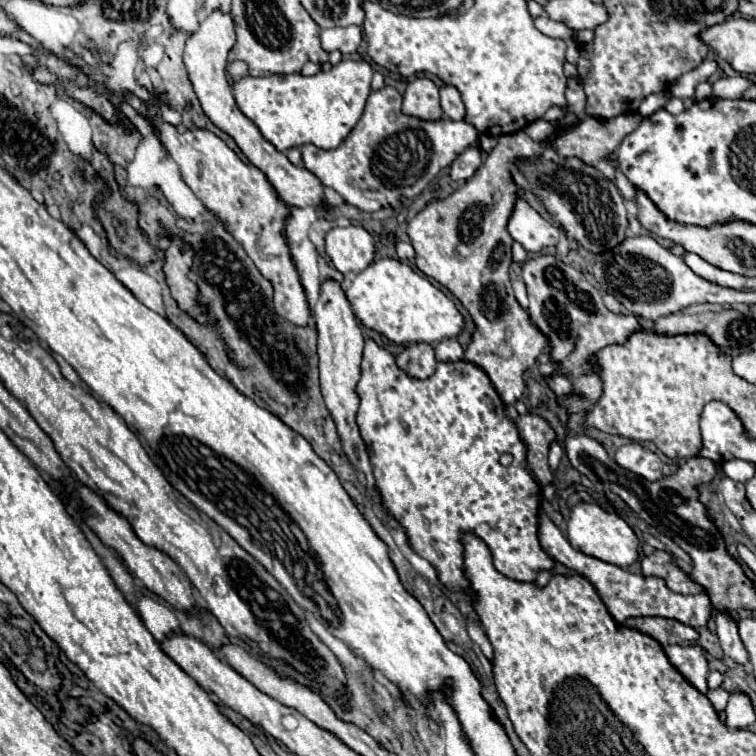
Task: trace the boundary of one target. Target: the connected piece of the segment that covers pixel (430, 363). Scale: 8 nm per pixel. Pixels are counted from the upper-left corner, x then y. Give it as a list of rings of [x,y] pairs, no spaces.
[[[426,342],[410,344],[396,356],[396,362],[400,364],[400,368],[404,368],[404,372],[408,372],[408,376],[422,380],[430,378],[438,364],[438,360],[434,358],[434,348]]]

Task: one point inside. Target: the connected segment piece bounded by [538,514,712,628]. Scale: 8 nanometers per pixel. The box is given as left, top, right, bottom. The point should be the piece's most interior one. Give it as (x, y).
(625, 594)

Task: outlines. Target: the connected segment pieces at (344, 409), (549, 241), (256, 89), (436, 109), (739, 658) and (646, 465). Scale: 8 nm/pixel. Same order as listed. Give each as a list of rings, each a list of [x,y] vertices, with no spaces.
[[[326,278],[320,284],[320,296],[314,306],[314,316],[316,316],[316,328],[318,328],[318,358],[320,358],[320,386],[322,386],[322,396],[326,402],[326,408],[330,410],[338,434],[342,438],[342,448],[350,460],[350,464],[366,474],[368,488],[374,490],[374,480],[372,480],[372,466],[368,460],[368,452],[364,452],[364,440],[360,440],[360,432],[356,428],[356,408],[360,400],[356,400],[356,380],[360,378],[360,360],[362,360],[362,350],[364,350],[364,336],[358,326],[356,314],[340,286],[340,282]]]
[[[518,198],[508,220],[508,232],[518,240],[526,252],[540,252],[544,248],[556,246],[560,230],[544,220],[526,200]]]
[[[342,60],[326,72],[314,76],[302,74],[272,74],[272,76],[244,76],[232,84],[238,108],[248,116],[262,136],[280,152],[296,146],[314,144],[330,150],[338,148],[348,132],[354,128],[364,110],[364,96],[370,92],[372,66],[364,60]]]
[[[412,78],[404,92],[404,114],[416,116],[422,120],[438,120],[444,116],[440,108],[438,86],[430,78]]]
[[[716,614],[716,634],[718,634],[720,646],[728,658],[732,658],[738,664],[748,662],[748,652],[738,636],[738,624],[732,618],[728,618],[724,614]]]
[[[630,442],[630,444],[620,446],[616,450],[616,462],[622,468],[626,468],[650,482],[660,480],[664,476],[660,456],[656,452],[652,452],[650,448],[642,446],[640,442]]]

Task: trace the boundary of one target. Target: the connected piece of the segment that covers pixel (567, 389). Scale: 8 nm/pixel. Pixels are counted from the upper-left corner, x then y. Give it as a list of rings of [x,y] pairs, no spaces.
[[[556,374],[556,376],[546,376],[544,378],[546,384],[554,390],[556,396],[572,396],[574,394],[574,386],[572,380],[566,374]]]

